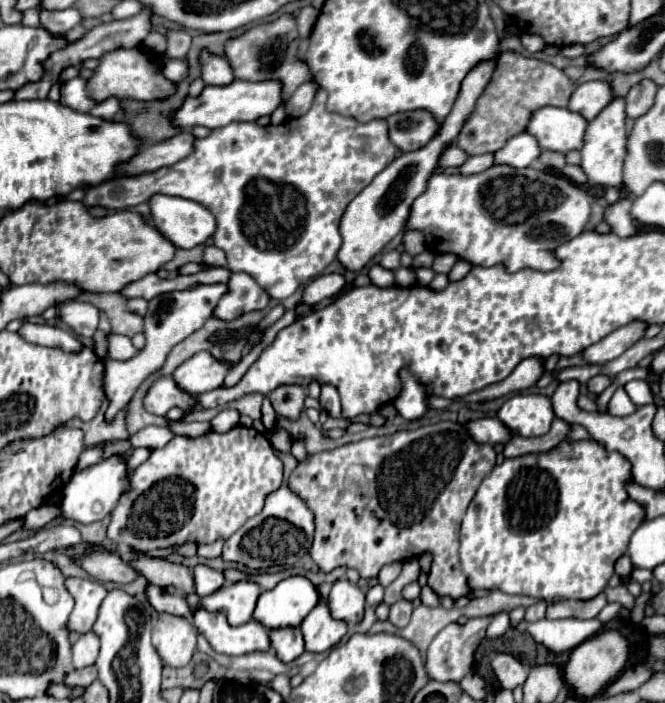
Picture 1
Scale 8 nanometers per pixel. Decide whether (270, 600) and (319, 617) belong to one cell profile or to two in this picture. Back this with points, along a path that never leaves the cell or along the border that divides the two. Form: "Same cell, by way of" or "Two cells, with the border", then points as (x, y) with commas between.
Two cells, with the border (300, 627), (300, 624), (303, 624), (304, 618), (319, 603), (317, 585)

